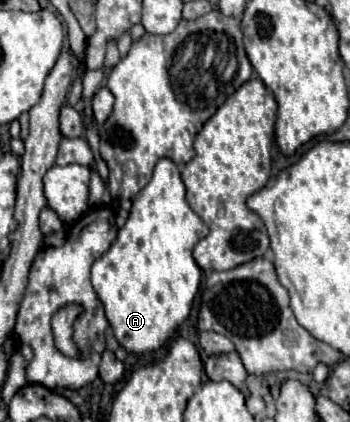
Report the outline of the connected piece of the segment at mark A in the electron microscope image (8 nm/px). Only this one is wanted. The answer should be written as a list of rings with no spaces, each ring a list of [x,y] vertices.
[[[168,158],[158,160],[152,180],[148,182],[144,190],[140,190],[140,194],[132,202],[130,216],[126,224],[118,230],[116,242],[92,266],[92,284],[94,284],[98,298],[104,304],[114,338],[126,352],[136,354],[136,356],[150,354],[150,352],[154,354],[162,350],[174,338],[174,332],[178,330],[178,326],[190,316],[192,300],[200,288],[202,272],[192,258],[192,248],[202,238],[208,236],[208,228],[192,212],[184,194],[186,190],[180,178],[180,168]]]

